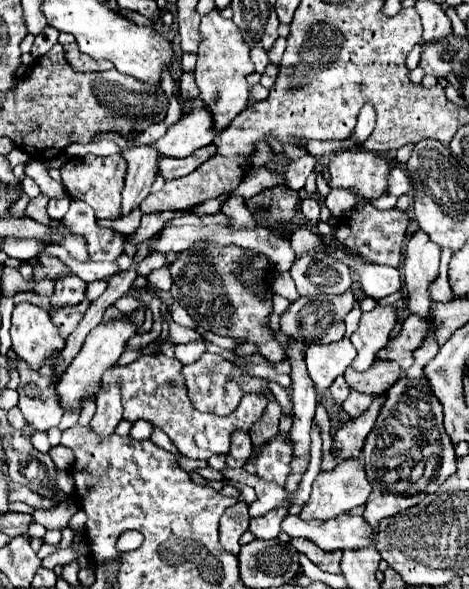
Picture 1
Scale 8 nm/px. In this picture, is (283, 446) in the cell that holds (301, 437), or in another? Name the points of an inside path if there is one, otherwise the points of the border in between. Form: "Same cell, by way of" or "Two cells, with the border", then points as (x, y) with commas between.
Two cells, with the border (283, 488), (285, 486), (285, 483), (287, 482), (288, 476), (291, 474), (292, 471), (292, 460), (295, 460), (294, 441), (291, 439), (290, 433)

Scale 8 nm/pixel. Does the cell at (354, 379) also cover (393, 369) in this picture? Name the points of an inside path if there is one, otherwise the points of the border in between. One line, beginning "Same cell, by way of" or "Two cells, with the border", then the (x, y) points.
Same cell, by way of (373, 373)

